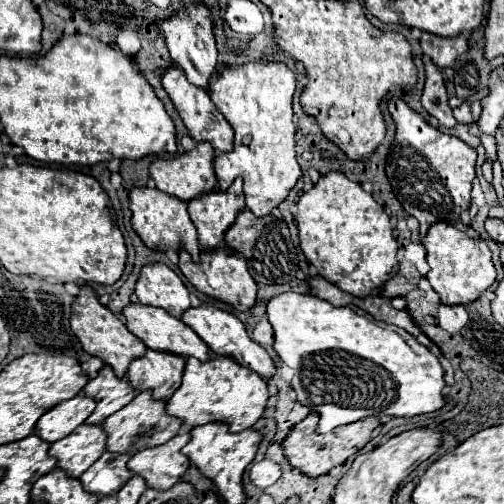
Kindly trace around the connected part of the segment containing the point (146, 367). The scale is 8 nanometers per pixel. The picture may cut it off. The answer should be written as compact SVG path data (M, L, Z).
M147 349L143 357L131 361L127 379L133 387L137 387L137 391L153 389L155 399L169 399L181 385L183 367L183 357Z

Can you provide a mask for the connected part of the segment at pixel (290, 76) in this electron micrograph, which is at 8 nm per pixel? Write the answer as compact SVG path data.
M251 61L243 65L223 65L209 81L215 107L235 131L233 149L215 155L215 175L219 189L227 189L235 177L243 179L247 207L263 217L271 213L303 175L295 157L295 113L293 93L297 75L279 61Z

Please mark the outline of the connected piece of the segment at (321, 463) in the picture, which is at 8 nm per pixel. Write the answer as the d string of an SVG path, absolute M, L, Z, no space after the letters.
M309 413L301 423L293 425L293 429L289 431L289 435L285 437L285 441L281 443L287 461L291 463L291 467L299 469L305 475L311 477L319 477L323 473L329 473L333 467L345 463L351 455L357 455L369 441L371 441L371 433L373 429L379 425L379 421L375 417L365 417L361 421L349 423L349 425L341 425L335 427L333 431L325 433L325 435L317 435L315 427L317 427L317 413Z

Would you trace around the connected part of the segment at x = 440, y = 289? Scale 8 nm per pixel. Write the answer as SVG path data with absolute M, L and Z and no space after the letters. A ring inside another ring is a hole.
M435 223L423 237L423 245L427 249L427 263L431 267L427 279L431 287L439 293L441 303L467 305L493 285L497 273L491 263L491 251L487 243L475 237L475 233L465 229L461 223Z

